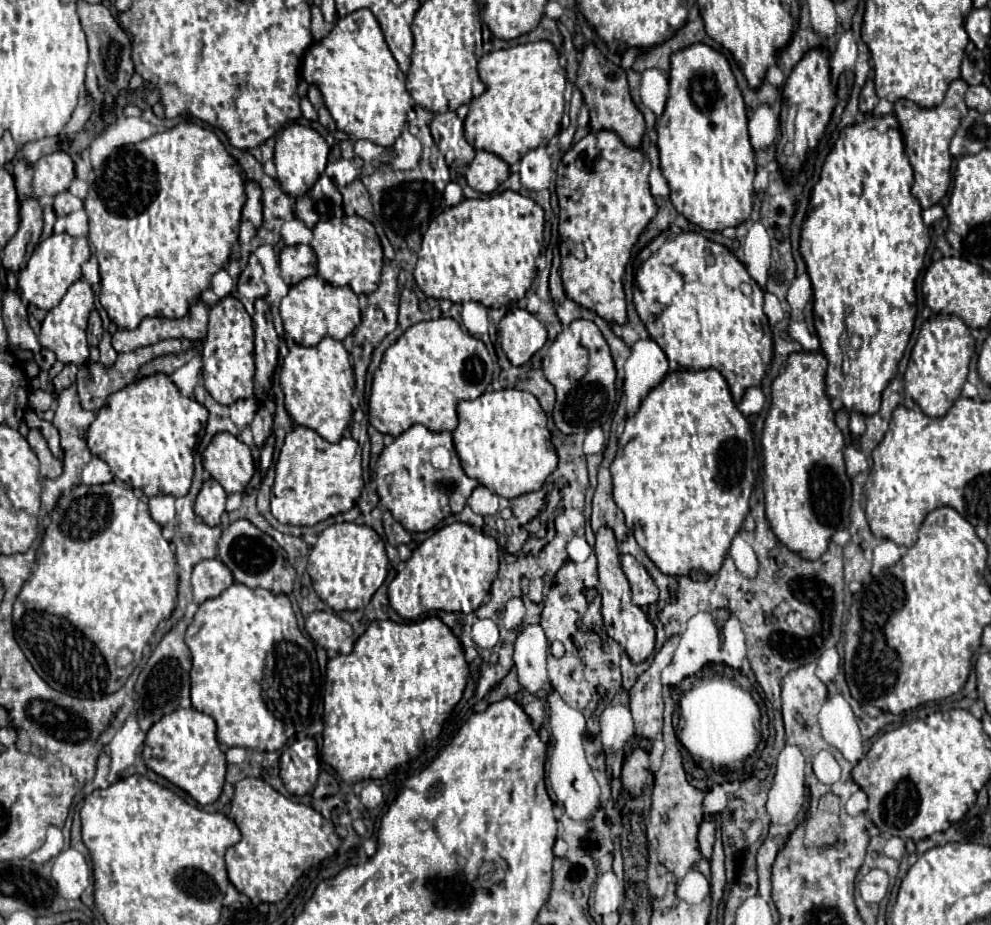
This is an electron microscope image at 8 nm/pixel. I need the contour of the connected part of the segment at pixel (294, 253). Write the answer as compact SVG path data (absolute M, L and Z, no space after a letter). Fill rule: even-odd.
M287 245L279 253L281 277L287 285L295 285L317 273L317 257L309 245Z

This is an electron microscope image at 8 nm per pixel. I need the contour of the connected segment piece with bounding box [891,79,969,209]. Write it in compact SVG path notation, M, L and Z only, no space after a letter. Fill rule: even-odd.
M963 79L953 81L947 89L947 95L945 95L943 103L933 107L933 109L921 109L909 99L899 99L899 101L893 103L891 113L899 121L903 141L905 141L905 151L909 155L909 161L911 161L913 173L915 173L915 183L911 187L911 195L921 203L923 209L927 209L931 205L937 205L949 189L949 183L951 183L949 143L951 143L961 119L967 113L967 105L965 105L967 87L969 85Z

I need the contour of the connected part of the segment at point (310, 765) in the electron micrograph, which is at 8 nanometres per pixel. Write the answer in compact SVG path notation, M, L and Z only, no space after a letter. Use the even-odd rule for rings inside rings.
M306 737L289 745L279 760L280 777L293 795L313 791L320 770L320 754L315 740Z

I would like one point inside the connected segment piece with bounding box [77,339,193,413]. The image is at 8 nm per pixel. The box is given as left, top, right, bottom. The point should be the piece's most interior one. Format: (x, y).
(95, 382)

